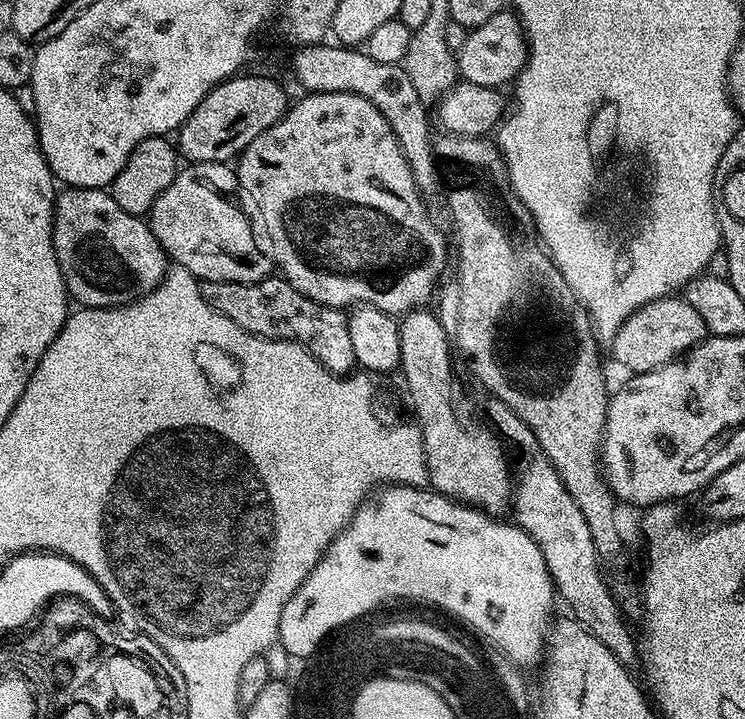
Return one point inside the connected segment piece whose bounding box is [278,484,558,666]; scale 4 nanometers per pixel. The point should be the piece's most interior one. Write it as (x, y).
(404, 543)

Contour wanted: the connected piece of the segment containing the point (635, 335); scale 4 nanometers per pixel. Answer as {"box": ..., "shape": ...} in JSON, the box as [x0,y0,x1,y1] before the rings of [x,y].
{"box":[610,294,708,374],"shape":[[[673,294],[634,310],[634,314],[630,314],[630,318],[618,326],[610,338],[610,344],[613,358],[622,367],[629,368],[629,373],[639,374],[669,364],[671,360],[683,356],[689,348],[695,348],[708,335],[702,314],[698,314],[688,300]]]}

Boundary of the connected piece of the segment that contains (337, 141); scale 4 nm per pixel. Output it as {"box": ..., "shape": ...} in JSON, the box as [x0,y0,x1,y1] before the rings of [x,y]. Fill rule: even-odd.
{"box":[234,92,450,317],"shape":[[[314,92],[301,97],[297,104],[295,101],[289,107],[288,113],[283,118],[274,122],[274,126],[262,130],[262,134],[258,134],[254,142],[250,142],[250,146],[240,153],[234,164],[243,195],[254,201],[262,218],[266,218],[266,230],[270,230],[270,242],[274,246],[279,275],[288,280],[290,286],[298,290],[298,294],[306,294],[306,298],[331,308],[348,310],[353,306],[369,304],[399,317],[403,313],[425,307],[429,303],[427,300],[431,301],[437,295],[438,285],[441,283],[440,275],[448,264],[448,256],[450,260],[450,240],[440,233],[439,226],[428,217],[428,208],[424,205],[425,197],[414,182],[414,174],[394,138],[394,130],[390,130],[386,118],[378,114],[375,106],[358,94]]]}

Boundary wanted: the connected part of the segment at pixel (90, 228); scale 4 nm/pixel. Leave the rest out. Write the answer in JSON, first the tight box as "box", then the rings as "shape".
{"box":[52,187,170,308],"shape":[[[65,187],[57,195],[52,219],[52,241],[69,297],[77,305],[86,308],[119,308],[121,304],[141,300],[164,281],[170,267],[168,256],[158,238],[154,238],[147,219],[126,214],[126,210],[114,202],[111,191],[103,188]]]}

